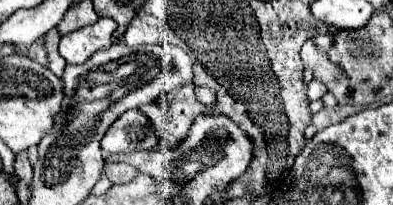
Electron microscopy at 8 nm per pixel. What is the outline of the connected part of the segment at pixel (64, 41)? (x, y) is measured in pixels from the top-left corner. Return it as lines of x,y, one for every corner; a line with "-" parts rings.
98,18
98,22
78,28
60,38
60,56
68,64
84,64
96,50
112,46
116,22
112,18

